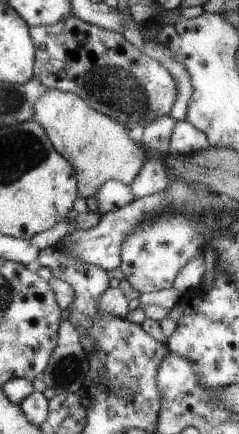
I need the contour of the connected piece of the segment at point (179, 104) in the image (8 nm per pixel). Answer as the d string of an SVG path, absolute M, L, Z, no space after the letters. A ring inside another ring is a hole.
M145 39L145 47L143 51L148 57L154 58L171 73L179 87L179 92L170 110L170 115L177 121L184 120L190 96L193 92L190 74L188 70L181 64L179 58L163 44L155 40Z

